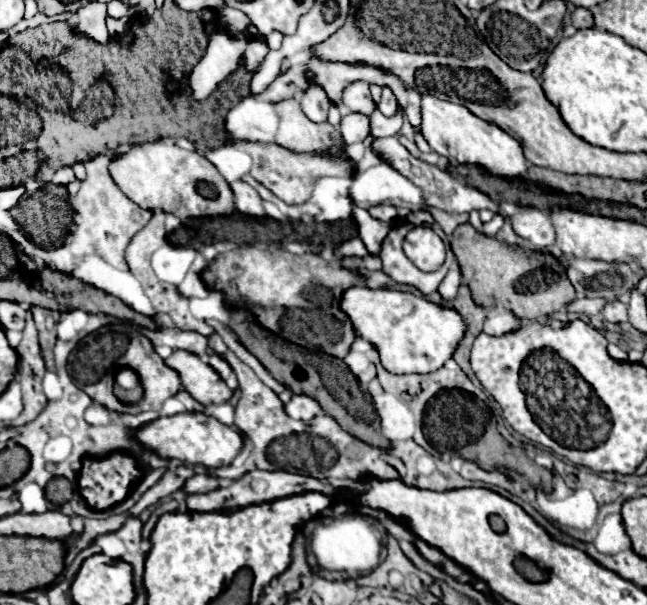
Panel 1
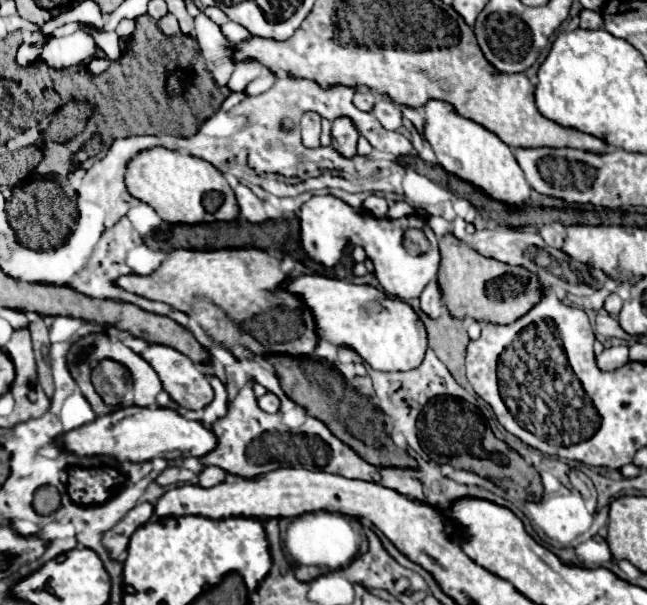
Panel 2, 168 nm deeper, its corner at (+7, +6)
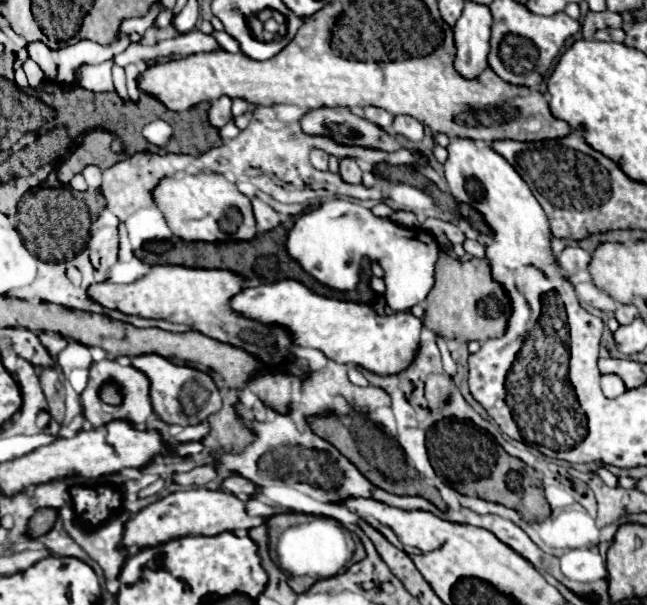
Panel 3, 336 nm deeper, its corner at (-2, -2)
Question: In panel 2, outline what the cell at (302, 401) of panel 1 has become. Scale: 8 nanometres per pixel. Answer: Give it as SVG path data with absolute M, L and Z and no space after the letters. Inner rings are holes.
M271 392L263 394L261 398L257 398L257 404L259 404L259 408L265 410L265 412L275 412L275 410L279 410L279 398L275 398L275 394L271 394Z

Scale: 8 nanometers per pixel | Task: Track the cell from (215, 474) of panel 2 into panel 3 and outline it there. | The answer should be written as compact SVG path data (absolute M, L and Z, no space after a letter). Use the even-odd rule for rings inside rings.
M238 474L224 478L222 488L228 490L228 492L232 492L232 494L252 494L256 490L256 486L250 480L246 480L246 478L238 476Z

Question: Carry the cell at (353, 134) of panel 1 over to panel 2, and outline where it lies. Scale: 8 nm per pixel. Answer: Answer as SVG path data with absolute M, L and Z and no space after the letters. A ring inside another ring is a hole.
M337 118L333 122L333 132L331 132L331 146L335 152L339 152L343 158L353 158L357 152L357 130L351 124L349 118Z

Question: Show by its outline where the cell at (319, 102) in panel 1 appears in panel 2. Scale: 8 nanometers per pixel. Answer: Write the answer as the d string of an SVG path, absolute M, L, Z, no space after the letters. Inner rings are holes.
M307 112L301 120L301 140L307 148L319 146L319 134L321 134L321 118L315 112Z

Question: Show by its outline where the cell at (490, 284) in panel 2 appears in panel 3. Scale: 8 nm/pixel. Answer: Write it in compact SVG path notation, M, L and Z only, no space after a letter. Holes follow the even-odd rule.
M440 252L436 262L436 284L428 294L424 326L444 338L456 340L488 340L504 336L510 314L508 292L492 278L490 266L484 260L472 258L460 262Z

